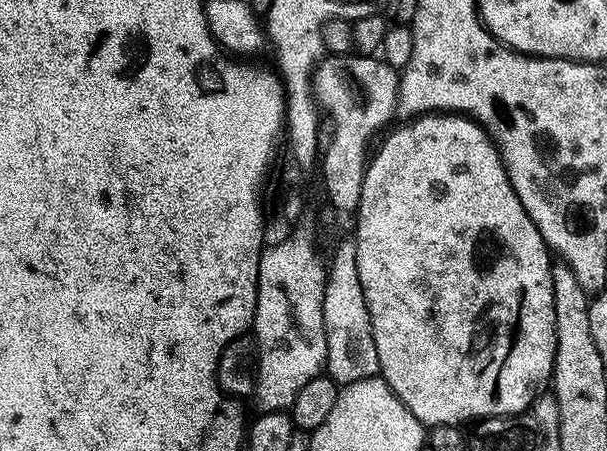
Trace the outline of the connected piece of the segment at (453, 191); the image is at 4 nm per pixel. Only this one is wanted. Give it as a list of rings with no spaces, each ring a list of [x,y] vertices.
[[[457,113],[419,115],[399,129],[391,128],[381,138],[382,146],[373,150],[362,180],[360,203],[356,210],[358,230],[352,233],[356,245],[356,268],[360,275],[364,301],[371,315],[372,335],[379,356],[379,374],[388,388],[416,415],[423,427],[457,425],[462,421],[488,417],[514,417],[533,406],[542,384],[551,380],[556,355],[556,307],[552,293],[551,250],[540,235],[536,223],[524,211],[506,174],[506,164],[493,139],[473,117]]]

